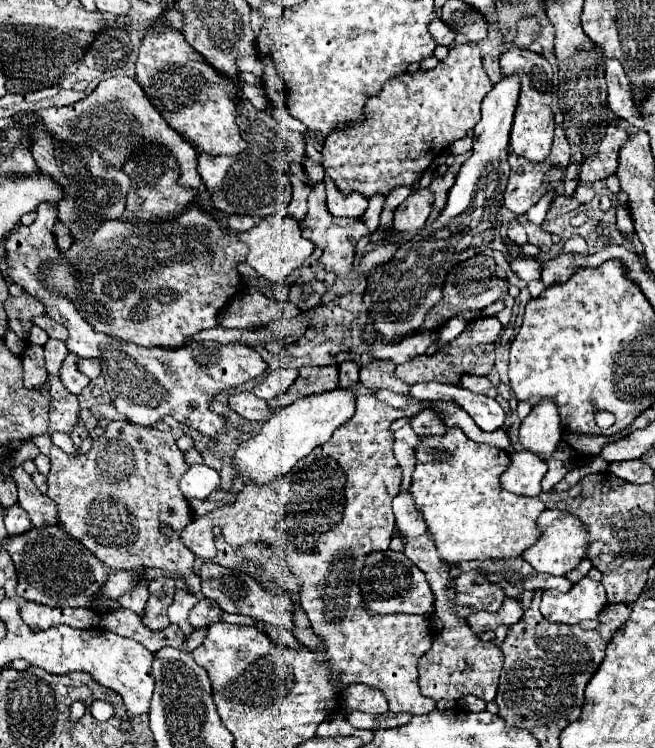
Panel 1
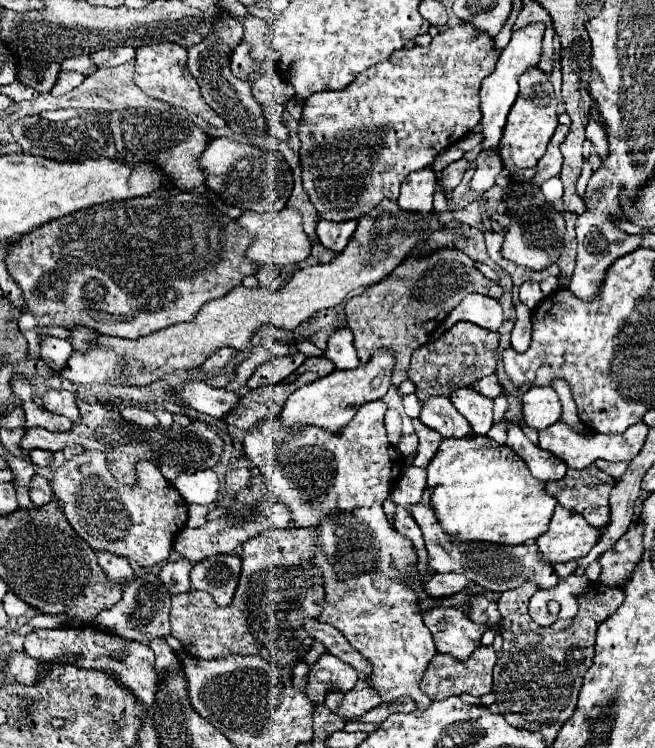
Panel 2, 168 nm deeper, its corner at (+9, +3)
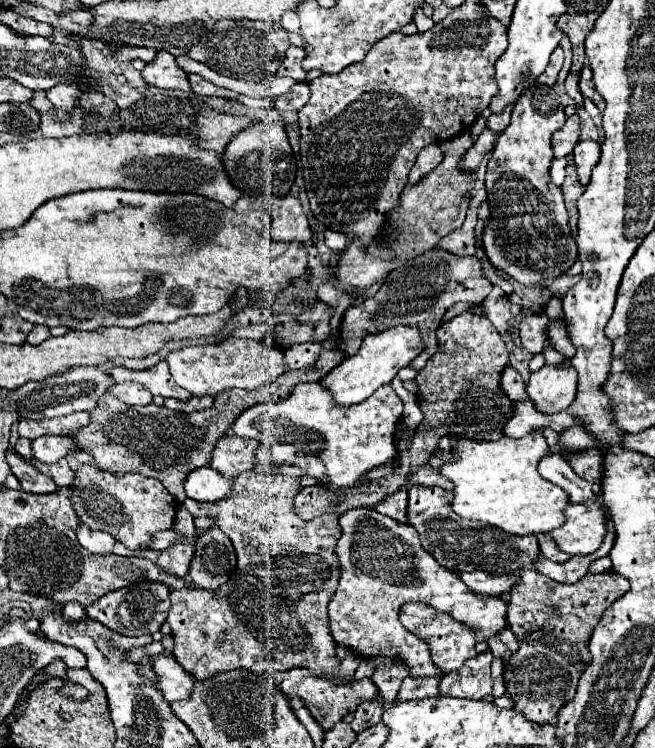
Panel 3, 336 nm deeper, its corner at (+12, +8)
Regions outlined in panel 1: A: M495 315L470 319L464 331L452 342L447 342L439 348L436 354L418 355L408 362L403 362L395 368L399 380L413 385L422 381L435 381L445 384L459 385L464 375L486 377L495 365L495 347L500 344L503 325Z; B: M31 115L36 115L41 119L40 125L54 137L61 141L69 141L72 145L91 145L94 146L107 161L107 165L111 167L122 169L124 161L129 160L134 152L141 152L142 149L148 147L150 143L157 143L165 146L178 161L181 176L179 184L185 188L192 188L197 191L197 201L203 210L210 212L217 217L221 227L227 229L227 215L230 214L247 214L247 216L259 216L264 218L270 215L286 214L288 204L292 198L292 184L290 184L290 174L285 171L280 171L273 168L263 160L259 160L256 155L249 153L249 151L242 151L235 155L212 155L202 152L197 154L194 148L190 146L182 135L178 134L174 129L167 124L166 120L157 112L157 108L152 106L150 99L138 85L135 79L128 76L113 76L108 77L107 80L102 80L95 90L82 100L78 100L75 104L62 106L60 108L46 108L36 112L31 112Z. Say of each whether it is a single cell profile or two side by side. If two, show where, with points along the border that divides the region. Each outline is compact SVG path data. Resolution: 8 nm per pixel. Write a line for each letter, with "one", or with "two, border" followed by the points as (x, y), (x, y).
A: one
B: two, border (197, 154), (196, 168), (200, 179), (208, 192), (211, 203), (225, 216)

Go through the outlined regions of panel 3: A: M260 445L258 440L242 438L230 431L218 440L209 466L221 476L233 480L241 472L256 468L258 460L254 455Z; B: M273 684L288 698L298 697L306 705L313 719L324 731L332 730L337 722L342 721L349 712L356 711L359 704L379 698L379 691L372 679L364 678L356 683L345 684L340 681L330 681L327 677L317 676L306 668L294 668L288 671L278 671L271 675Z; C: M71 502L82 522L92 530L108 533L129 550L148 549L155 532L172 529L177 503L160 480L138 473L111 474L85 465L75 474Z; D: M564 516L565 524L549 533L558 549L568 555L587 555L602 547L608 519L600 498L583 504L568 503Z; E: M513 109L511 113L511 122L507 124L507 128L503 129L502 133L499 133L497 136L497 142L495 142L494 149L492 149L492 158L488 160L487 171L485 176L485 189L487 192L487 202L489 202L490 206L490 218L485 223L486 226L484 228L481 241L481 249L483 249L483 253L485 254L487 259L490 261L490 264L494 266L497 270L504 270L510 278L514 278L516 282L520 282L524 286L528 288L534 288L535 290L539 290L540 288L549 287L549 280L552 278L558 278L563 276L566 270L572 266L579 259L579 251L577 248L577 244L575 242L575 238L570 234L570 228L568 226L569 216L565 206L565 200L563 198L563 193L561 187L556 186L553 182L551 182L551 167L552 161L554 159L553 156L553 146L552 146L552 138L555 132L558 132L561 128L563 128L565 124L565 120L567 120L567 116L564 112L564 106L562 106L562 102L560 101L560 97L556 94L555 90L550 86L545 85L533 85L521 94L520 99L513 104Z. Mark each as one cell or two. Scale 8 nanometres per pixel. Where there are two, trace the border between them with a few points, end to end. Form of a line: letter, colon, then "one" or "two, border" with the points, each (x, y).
A: one
B: one
C: one
D: one
E: one

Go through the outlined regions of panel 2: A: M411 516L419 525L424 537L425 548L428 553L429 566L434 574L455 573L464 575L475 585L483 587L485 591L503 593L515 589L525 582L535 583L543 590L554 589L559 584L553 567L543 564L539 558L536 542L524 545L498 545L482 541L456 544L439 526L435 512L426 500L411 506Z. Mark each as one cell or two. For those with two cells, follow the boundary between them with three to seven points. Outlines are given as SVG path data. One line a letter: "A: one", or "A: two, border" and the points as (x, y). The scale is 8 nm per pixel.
A: one

